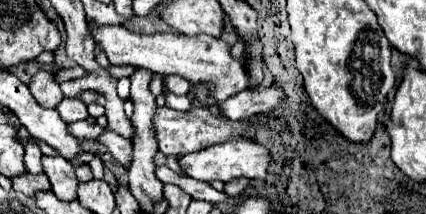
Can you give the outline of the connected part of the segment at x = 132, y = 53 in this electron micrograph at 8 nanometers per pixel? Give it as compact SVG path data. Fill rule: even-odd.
M102 26L90 28L94 42L106 52L110 64L128 64L148 68L154 74L176 74L186 78L190 84L204 84L212 98L220 104L234 94L250 88L248 64L244 56L234 58L230 46L212 36L184 36L184 34L136 34L124 26Z

